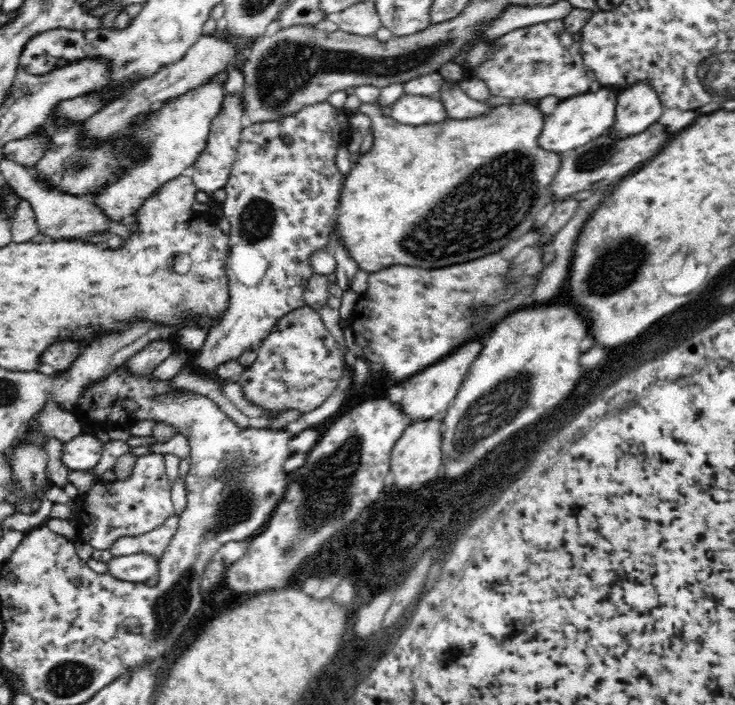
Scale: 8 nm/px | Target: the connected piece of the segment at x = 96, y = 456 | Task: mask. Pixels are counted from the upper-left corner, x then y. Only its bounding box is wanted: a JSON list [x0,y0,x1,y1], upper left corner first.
[62,430,104,471]

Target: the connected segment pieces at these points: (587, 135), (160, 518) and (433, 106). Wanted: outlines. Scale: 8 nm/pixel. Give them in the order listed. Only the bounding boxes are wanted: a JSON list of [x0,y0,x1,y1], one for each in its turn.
[[538,86,616,154],[77,453,174,550],[390,93,448,126]]

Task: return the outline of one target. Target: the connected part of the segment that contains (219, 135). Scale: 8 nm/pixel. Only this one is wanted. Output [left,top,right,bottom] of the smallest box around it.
[188,94,246,194]

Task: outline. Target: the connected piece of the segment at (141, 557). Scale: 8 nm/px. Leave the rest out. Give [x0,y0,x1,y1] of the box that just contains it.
[107,553,159,582]

